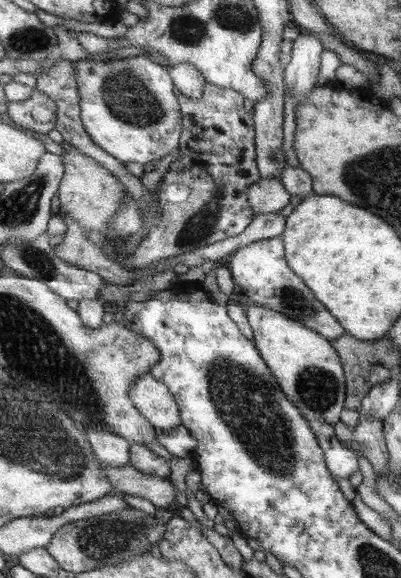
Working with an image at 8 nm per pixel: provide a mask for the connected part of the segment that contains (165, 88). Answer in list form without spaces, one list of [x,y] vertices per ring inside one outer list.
[[[145,54],[117,60],[79,60],[75,65],[81,120],[94,143],[123,163],[135,161],[143,165],[178,150],[182,136],[182,111],[177,103],[174,81],[171,81],[165,66],[157,65]]]

